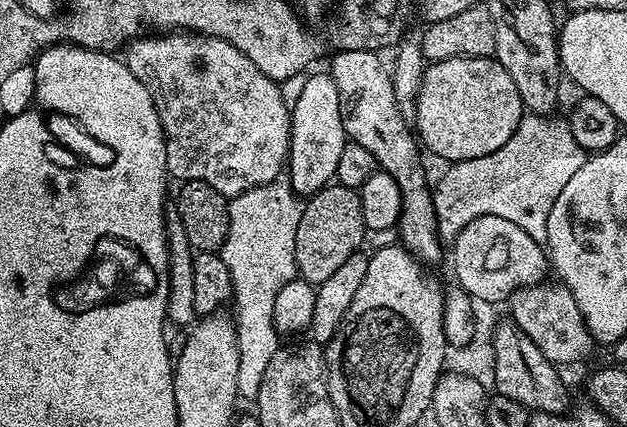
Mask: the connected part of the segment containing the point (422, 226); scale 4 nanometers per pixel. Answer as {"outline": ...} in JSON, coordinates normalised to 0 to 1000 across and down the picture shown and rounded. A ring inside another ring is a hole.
{"outline":[[[537,117],[530,143],[533,150],[549,150],[549,162],[533,171],[533,183],[539,201],[545,206],[545,239],[541,253],[545,262],[547,302],[550,319],[576,344],[587,349],[593,358],[601,389],[619,405],[628,424],[635,424],[636,450],[643,457],[641,499],[632,529],[633,546],[638,546],[640,571],[649,581],[659,600],[673,616],[695,611],[705,597],[705,555],[700,546],[700,522],[692,499],[691,461],[686,424],[679,419],[679,400],[673,382],[673,354],[652,293],[652,286],[640,269],[633,230],[628,227],[627,190],[624,164],[606,143],[601,122],[584,117]]]}

